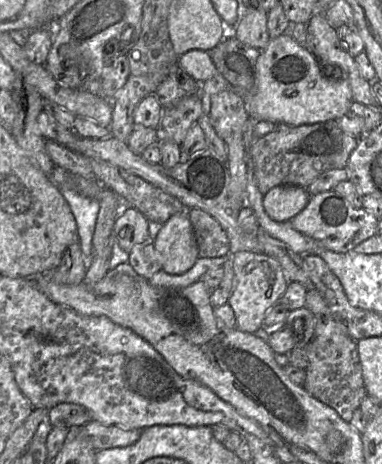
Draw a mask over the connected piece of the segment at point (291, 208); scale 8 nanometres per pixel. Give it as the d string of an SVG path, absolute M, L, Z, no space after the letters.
M279 185L263 195L262 204L271 220L288 222L305 208L310 196L305 188Z

